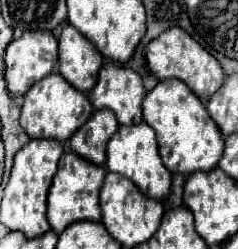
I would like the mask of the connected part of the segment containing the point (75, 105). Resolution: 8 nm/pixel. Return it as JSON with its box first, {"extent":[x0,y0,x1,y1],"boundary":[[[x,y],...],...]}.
{"extent":[21,72,93,142],"boundary":[[[53,72],[33,84],[33,88],[25,94],[21,108],[21,128],[25,128],[31,138],[55,138],[59,142],[65,142],[77,128],[81,128],[81,124],[85,124],[85,120],[89,120],[91,114],[93,106],[87,96],[83,92],[77,92],[77,88],[73,88],[61,74]]]}

